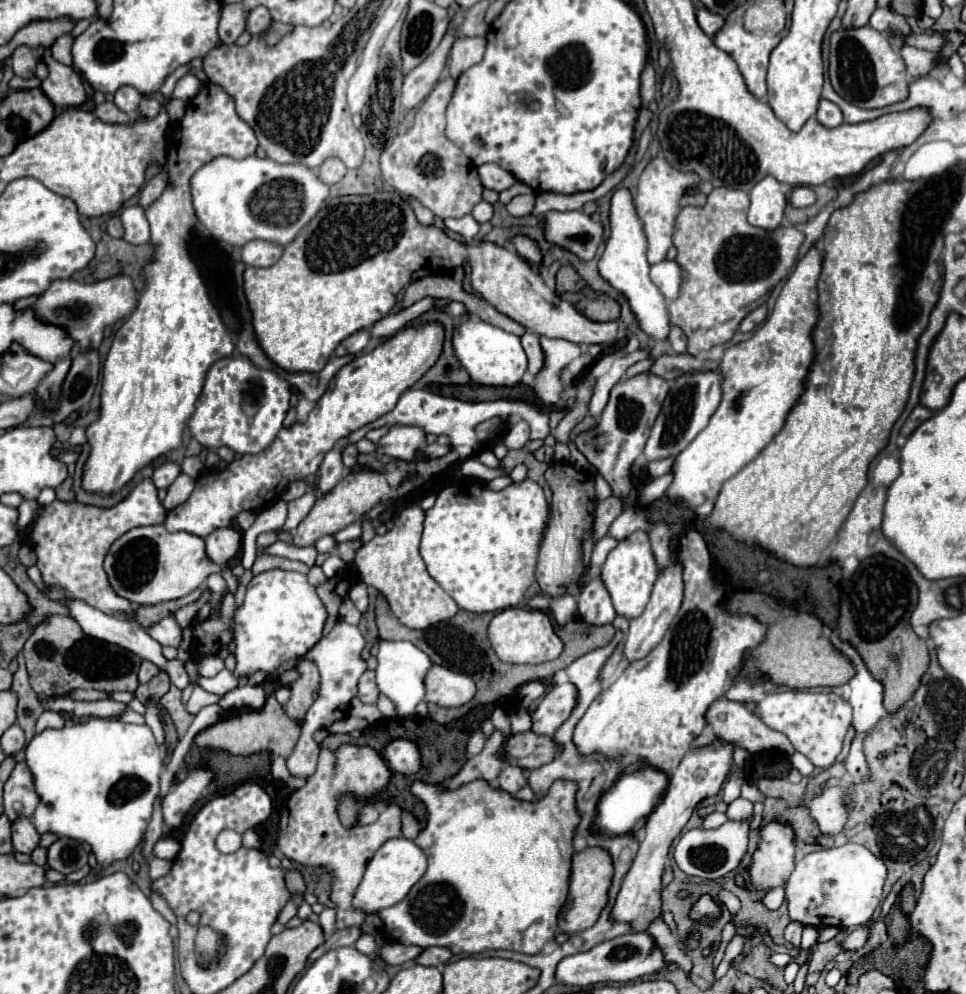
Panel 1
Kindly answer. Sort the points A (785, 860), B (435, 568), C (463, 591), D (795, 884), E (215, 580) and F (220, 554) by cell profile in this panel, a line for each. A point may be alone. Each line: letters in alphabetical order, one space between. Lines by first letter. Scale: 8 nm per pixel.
A
B C
D
E
F

